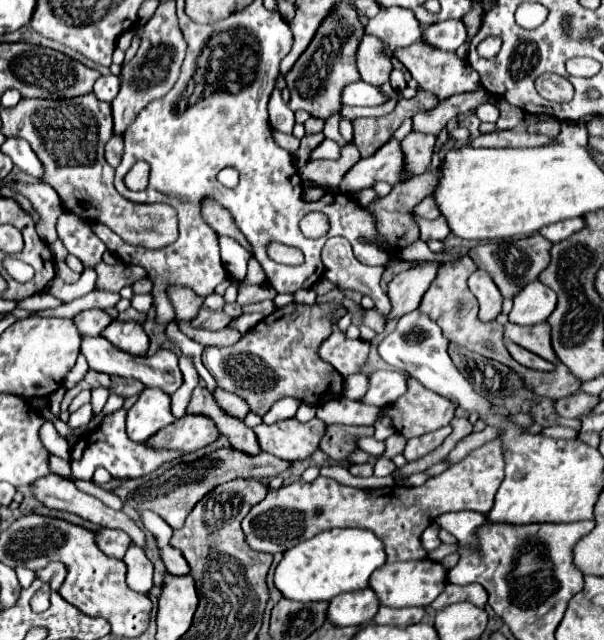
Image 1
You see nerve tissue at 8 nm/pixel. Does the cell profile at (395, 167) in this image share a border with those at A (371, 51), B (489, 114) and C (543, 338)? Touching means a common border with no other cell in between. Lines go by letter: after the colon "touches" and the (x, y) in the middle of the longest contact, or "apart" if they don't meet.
A: apart
B: apart
C: apart

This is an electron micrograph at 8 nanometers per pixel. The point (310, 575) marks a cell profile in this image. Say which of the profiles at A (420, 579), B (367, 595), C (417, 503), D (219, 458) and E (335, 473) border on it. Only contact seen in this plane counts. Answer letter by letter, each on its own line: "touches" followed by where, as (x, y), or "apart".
A: touches (374, 572)
B: touches (349, 592)
C: touches (344, 527)
D: apart
E: apart

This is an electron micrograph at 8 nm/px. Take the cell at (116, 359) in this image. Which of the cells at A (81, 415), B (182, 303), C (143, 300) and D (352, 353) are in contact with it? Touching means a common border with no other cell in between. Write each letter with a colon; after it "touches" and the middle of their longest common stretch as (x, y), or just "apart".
A: apart
B: apart
C: apart
D: apart

